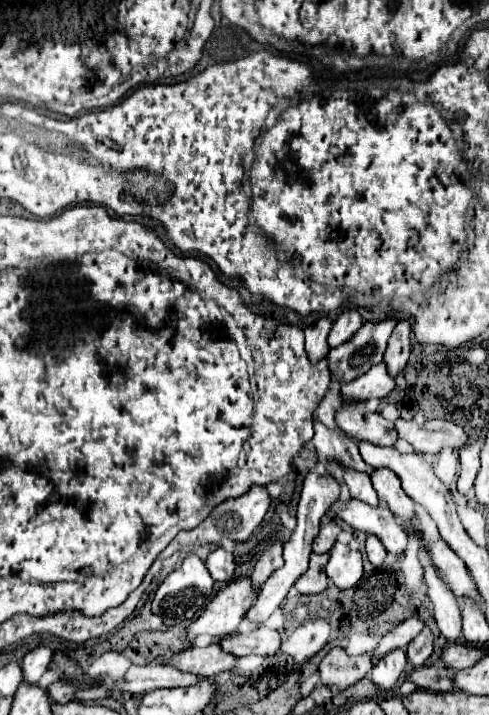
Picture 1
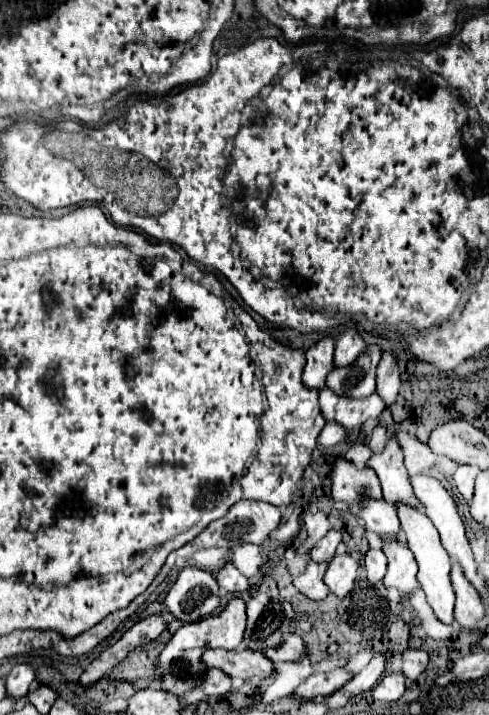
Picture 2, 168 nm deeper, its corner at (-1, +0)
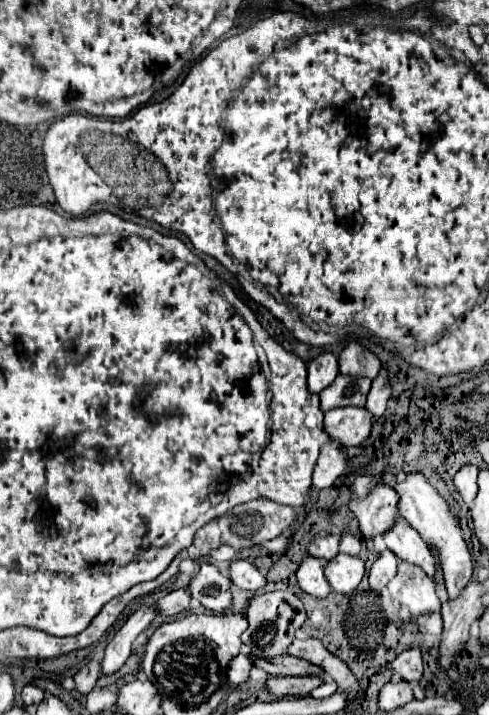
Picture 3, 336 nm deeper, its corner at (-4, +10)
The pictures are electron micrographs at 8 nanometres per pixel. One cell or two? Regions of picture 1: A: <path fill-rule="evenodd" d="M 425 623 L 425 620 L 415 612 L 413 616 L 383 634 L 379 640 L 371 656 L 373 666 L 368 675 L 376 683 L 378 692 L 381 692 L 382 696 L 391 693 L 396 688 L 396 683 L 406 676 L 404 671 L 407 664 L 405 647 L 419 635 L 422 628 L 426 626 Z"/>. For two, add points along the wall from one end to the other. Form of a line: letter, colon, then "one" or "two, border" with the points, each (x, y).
A: two, border (404, 650), (401, 648), (391, 650), (373, 665)

